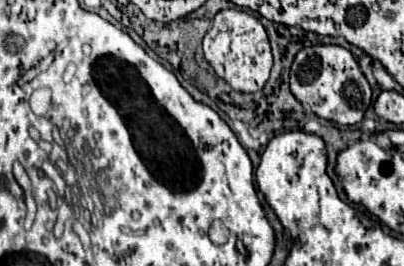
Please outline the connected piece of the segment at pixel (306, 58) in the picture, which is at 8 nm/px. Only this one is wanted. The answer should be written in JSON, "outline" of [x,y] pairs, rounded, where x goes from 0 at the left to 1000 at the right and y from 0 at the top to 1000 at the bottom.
{"outline":[[[777,169],[748,184],[718,267],[723,357],[772,425],[837,470],[881,470],[921,387],[921,335],[871,199],[842,169]]]}

